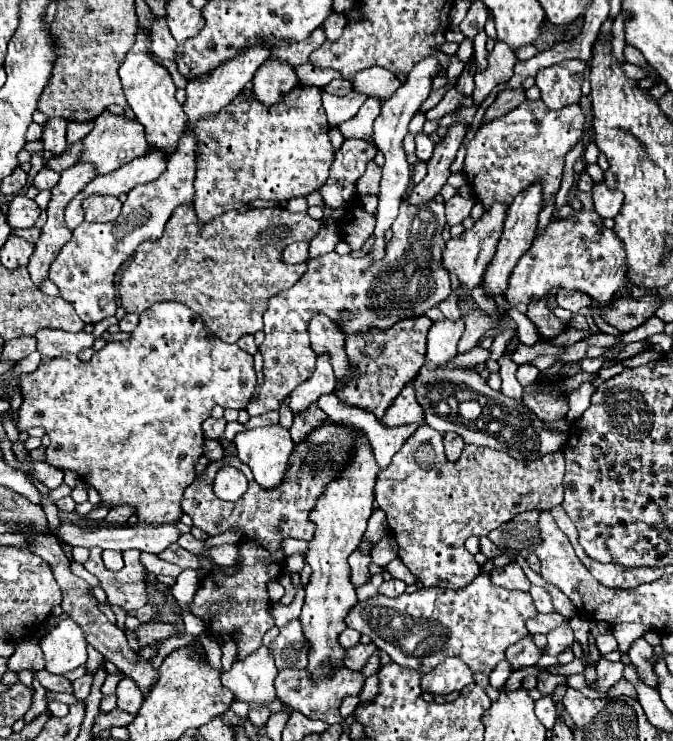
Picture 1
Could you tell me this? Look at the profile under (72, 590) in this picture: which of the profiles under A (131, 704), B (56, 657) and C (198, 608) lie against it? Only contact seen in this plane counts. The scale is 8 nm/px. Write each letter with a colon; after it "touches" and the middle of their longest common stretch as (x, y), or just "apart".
A: touches (136, 683)
B: touches (80, 627)
C: apart

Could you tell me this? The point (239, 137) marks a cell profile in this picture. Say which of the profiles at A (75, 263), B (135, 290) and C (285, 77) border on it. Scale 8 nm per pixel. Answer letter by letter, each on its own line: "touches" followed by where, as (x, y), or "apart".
A: touches (195, 164)
B: touches (210, 218)
C: touches (274, 102)

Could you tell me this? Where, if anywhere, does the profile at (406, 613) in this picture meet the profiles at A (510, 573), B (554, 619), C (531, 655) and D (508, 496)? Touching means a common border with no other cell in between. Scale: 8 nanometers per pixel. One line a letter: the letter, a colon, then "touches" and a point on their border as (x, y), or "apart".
A: touches (504, 586)
B: touches (526, 620)
C: touches (513, 644)
D: touches (453, 588)

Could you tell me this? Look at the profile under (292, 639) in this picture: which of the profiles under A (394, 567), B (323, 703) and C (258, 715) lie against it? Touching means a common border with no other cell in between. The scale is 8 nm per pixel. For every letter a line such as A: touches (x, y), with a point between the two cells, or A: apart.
A: apart
B: touches (292, 668)
C: apart

